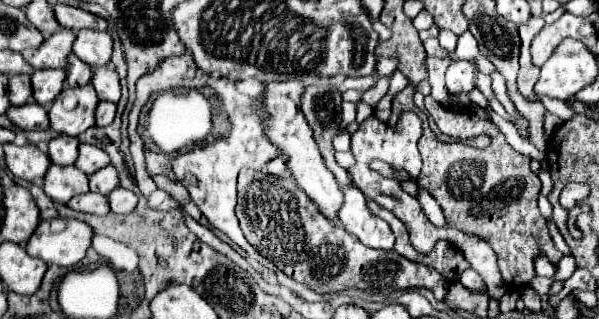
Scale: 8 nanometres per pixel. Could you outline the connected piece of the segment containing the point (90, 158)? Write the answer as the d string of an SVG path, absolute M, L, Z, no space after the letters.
M80 144L78 148L78 160L76 160L76 166L84 172L84 174L94 174L96 170L104 168L106 164L110 164L110 158L104 150L100 150L98 146L92 146L92 144Z

